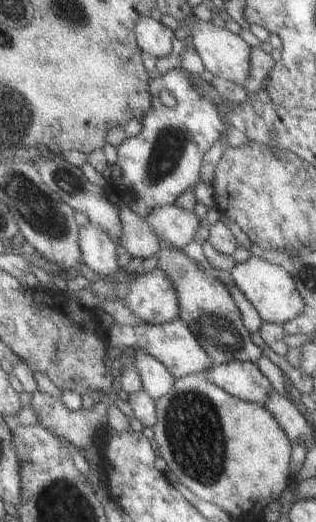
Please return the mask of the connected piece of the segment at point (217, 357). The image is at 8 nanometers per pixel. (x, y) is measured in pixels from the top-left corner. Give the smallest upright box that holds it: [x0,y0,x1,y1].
[156,246,262,364]

